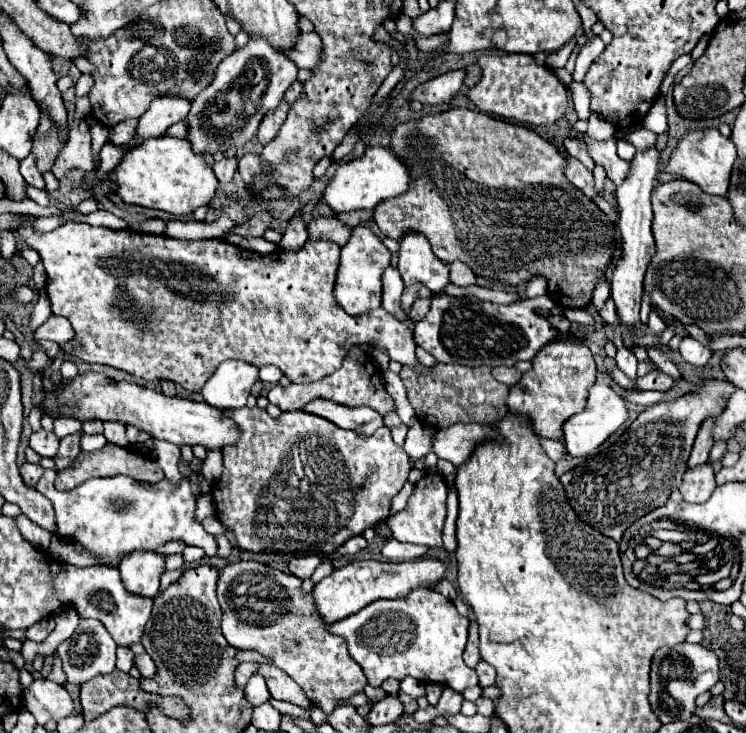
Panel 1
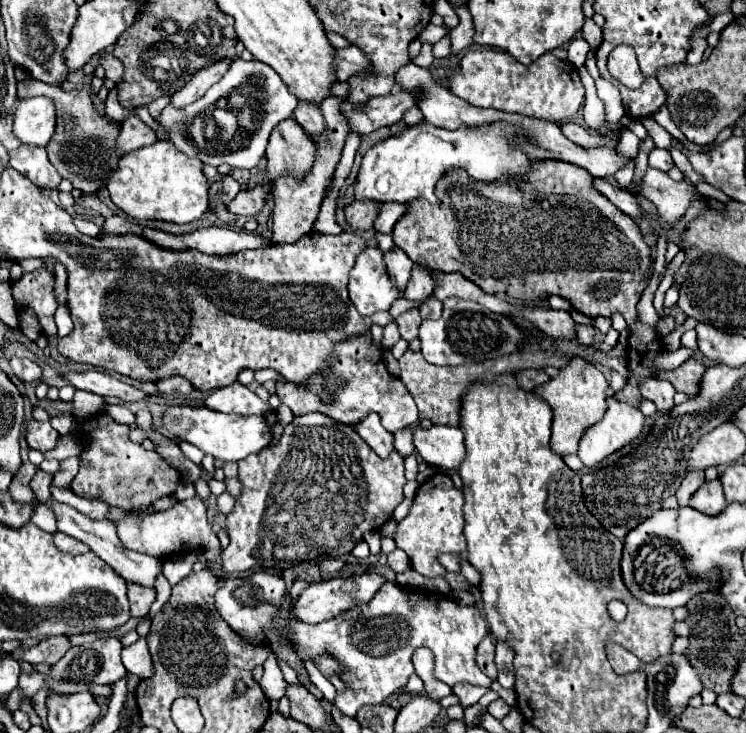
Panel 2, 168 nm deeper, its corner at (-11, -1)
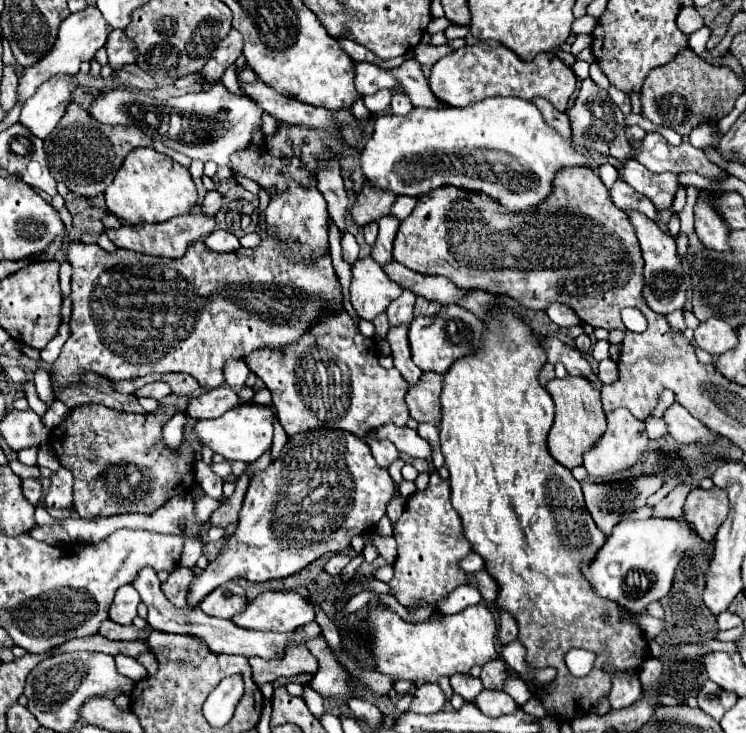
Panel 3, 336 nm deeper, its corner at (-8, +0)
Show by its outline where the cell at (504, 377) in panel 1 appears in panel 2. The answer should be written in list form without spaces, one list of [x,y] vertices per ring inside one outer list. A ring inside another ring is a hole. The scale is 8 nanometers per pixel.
[[[520,370],[514,378],[522,390],[534,390],[536,386],[550,380],[550,376],[546,376],[542,370]]]

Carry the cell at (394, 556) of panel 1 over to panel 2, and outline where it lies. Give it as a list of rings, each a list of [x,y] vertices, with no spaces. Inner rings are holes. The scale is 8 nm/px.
[[[440,554],[438,562],[440,562],[440,566],[444,566],[450,572],[458,572],[460,570],[460,558],[456,554]]]

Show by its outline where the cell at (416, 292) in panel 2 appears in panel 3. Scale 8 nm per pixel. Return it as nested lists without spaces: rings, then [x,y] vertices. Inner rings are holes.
[[[403,291],[389,307],[387,307],[387,319],[391,327],[397,325],[407,325],[413,319],[413,303],[415,303],[415,293],[411,291]]]

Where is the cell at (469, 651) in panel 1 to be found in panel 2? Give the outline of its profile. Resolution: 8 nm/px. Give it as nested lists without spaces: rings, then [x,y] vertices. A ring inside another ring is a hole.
[[[486,634],[476,648],[476,664],[484,674],[488,674],[490,678],[496,678],[498,670],[494,664],[494,640],[490,634]]]

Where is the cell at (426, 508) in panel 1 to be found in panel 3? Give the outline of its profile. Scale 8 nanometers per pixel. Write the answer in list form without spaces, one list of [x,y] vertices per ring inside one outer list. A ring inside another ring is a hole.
[[[431,473],[425,491],[417,491],[407,499],[405,511],[395,523],[393,537],[399,545],[399,553],[393,563],[393,579],[387,585],[403,607],[411,609],[419,603],[427,603],[435,609],[455,587],[467,583],[467,573],[459,567],[459,561],[471,553],[471,543],[451,505],[449,481],[441,479],[437,473]]]

